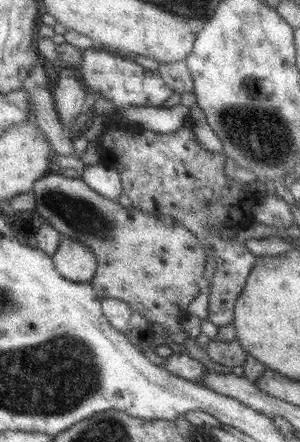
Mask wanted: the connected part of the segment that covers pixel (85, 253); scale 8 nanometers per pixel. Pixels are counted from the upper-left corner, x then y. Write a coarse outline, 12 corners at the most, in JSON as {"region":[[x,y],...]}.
{"region":[[62,237],[51,257],[58,274],[91,282],[95,254],[79,240]]}

